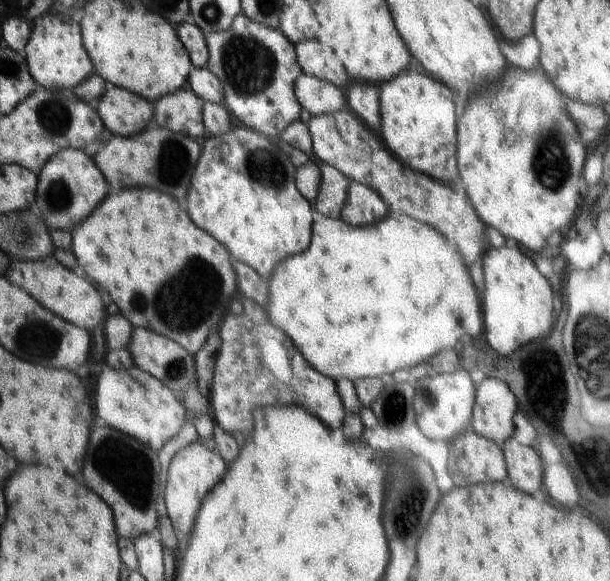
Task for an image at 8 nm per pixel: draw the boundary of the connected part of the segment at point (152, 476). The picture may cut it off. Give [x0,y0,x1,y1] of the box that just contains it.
[83,424,161,542]

